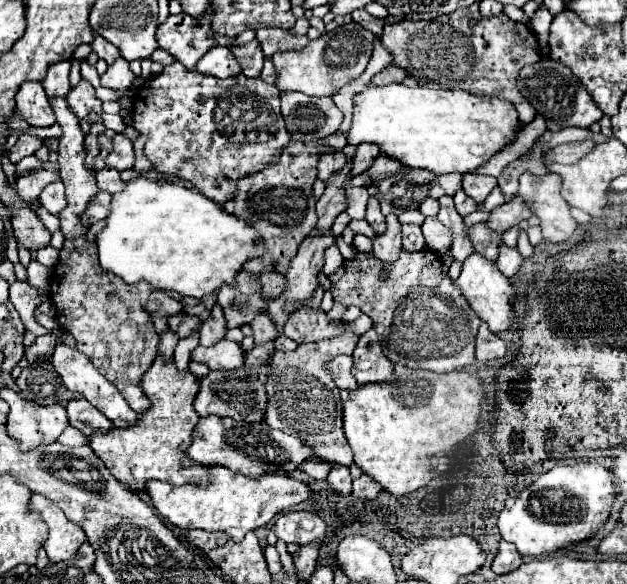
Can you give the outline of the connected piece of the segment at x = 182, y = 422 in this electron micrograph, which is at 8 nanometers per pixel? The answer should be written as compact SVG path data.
M165 330L161 334L159 340L159 352L153 360L153 364L149 366L149 370L143 374L141 378L141 388L145 392L145 396L151 402L151 408L145 410L137 422L129 428L117 428L113 426L109 432L95 432L93 436L89 436L89 446L93 448L93 452L103 460L103 464L111 470L111 474L121 480L123 484L127 484L131 490L143 490L147 480L161 480L161 482L169 482L175 486L181 484L205 484L209 478L209 472L205 468L201 468L201 464L195 464L193 460L189 460L185 456L185 450L189 448L191 440L193 440L193 428L199 422L199 414L193 410L193 400L199 392L199 378L195 378L189 370L187 372L179 372L173 364L173 350L177 346L177 336L171 330Z

